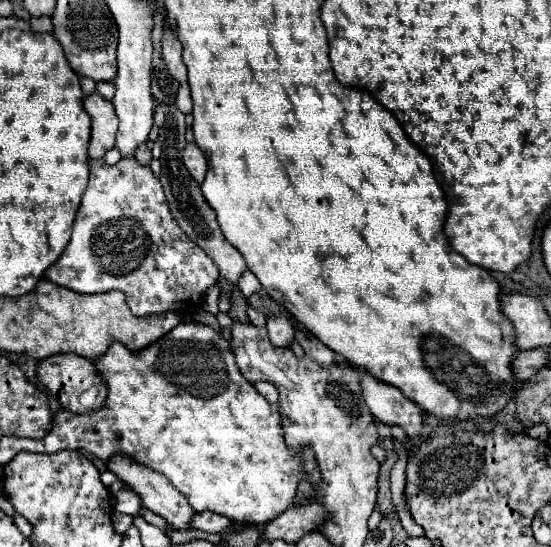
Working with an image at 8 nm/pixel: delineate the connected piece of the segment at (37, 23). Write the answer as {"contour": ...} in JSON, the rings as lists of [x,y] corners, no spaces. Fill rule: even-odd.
{"contour":[[[41,16],[41,18],[31,18],[31,28],[35,30],[35,32],[53,32],[53,22],[51,22],[51,18],[45,18],[45,16]]]}

